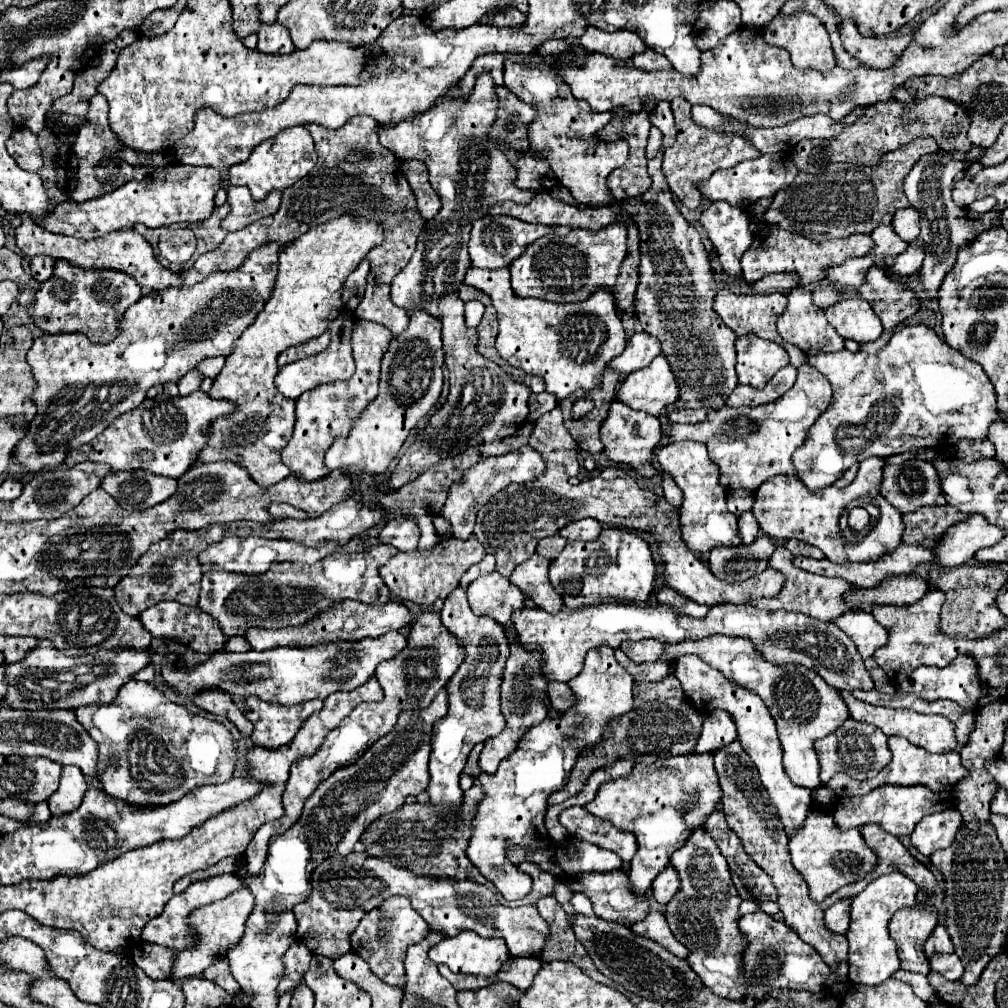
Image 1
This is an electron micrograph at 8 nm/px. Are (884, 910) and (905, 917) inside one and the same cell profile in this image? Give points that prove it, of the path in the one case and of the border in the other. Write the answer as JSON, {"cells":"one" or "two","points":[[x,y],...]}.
{"cells":"two","points":[[899,969],[896,945],[889,935],[889,923],[892,916],[900,908],[915,906],[919,901]]}

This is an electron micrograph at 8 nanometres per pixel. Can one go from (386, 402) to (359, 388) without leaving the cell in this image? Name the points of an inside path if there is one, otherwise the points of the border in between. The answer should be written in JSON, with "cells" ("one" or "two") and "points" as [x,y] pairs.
{"cells":"two","points":[[338,439],[350,435],[357,417],[360,417],[361,413],[365,412],[366,408],[378,397],[381,361],[384,354],[388,351],[390,343]]}

